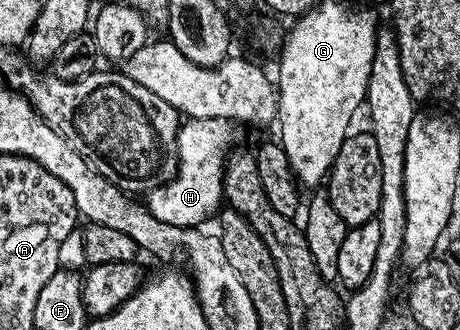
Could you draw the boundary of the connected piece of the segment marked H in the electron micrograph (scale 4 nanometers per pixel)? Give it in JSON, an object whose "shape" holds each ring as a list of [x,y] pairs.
{"shape":[[[190,117],[177,130],[177,174],[167,184],[149,190],[147,208],[159,223],[171,223],[180,229],[192,229],[204,226],[209,216],[216,214],[223,203],[221,180],[225,174],[225,158],[234,148],[234,122],[227,119],[199,119]]]}

